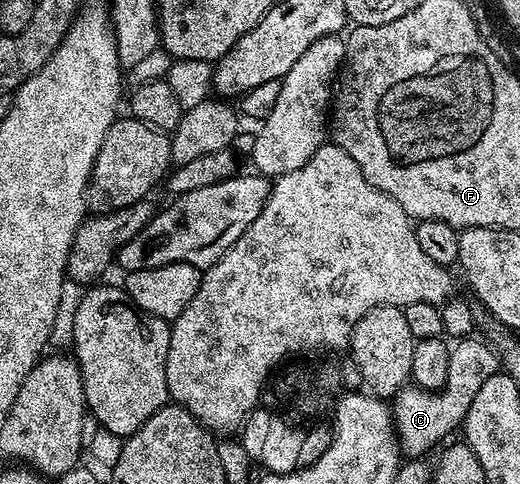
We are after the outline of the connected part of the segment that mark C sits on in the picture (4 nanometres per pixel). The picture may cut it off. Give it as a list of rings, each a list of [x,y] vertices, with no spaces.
[[[476,338],[461,339],[452,347],[450,373],[441,391],[424,391],[421,387],[408,385],[391,400],[392,422],[396,425],[396,437],[405,456],[424,457],[435,443],[443,444],[443,439],[463,424],[486,377],[494,377],[501,370],[499,354]]]

